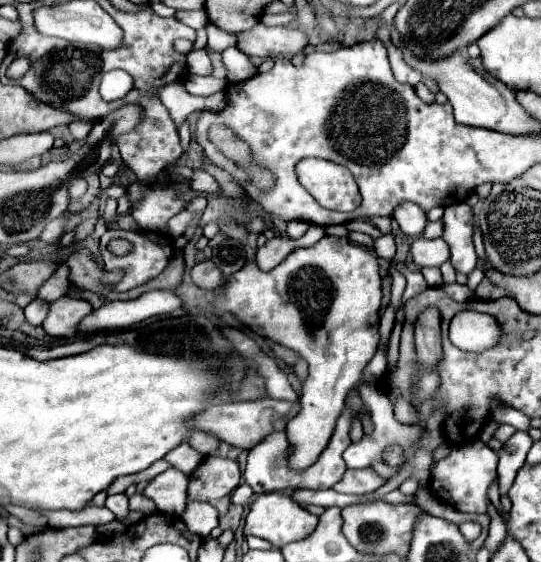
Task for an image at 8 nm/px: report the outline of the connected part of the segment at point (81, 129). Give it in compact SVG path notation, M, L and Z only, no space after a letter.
M72 121L70 123L70 131L72 131L74 139L86 139L90 129L92 129L92 123L88 123L88 121Z

